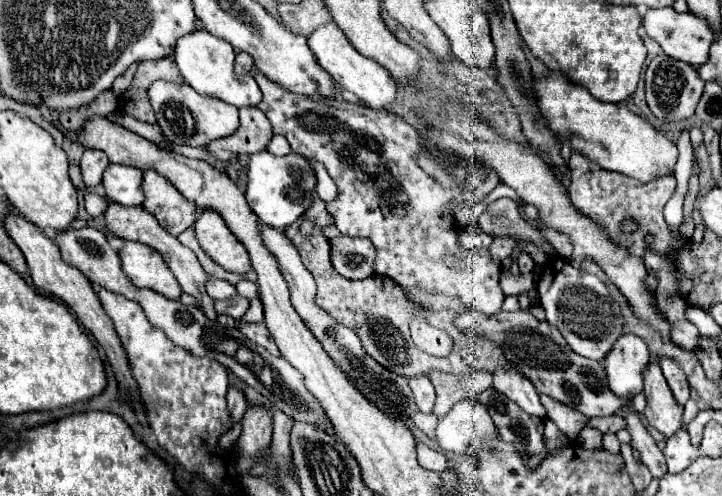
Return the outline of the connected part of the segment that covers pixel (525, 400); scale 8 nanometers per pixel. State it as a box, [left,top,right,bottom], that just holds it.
[494,370,546,418]

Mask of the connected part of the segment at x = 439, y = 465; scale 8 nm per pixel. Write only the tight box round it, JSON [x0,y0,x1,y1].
[418,444,448,472]

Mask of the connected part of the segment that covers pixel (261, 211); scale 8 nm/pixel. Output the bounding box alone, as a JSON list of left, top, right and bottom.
[246,152,316,228]

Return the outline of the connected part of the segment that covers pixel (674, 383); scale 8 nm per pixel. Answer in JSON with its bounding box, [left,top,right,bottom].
[658,356,690,404]

